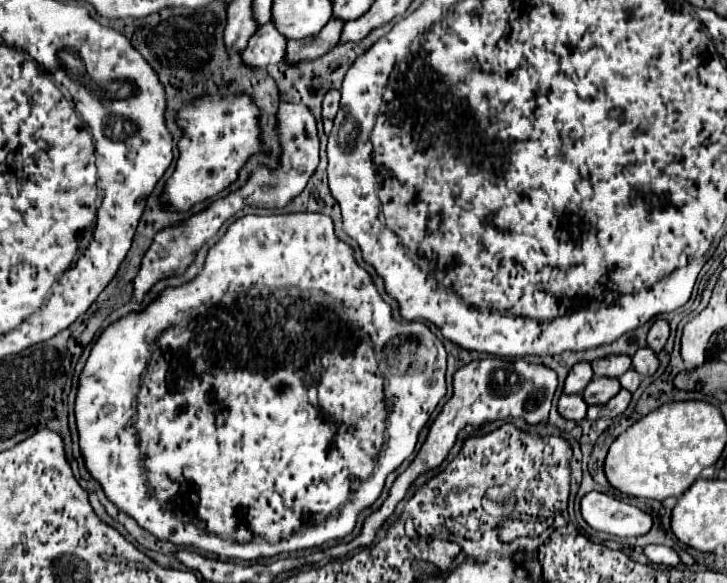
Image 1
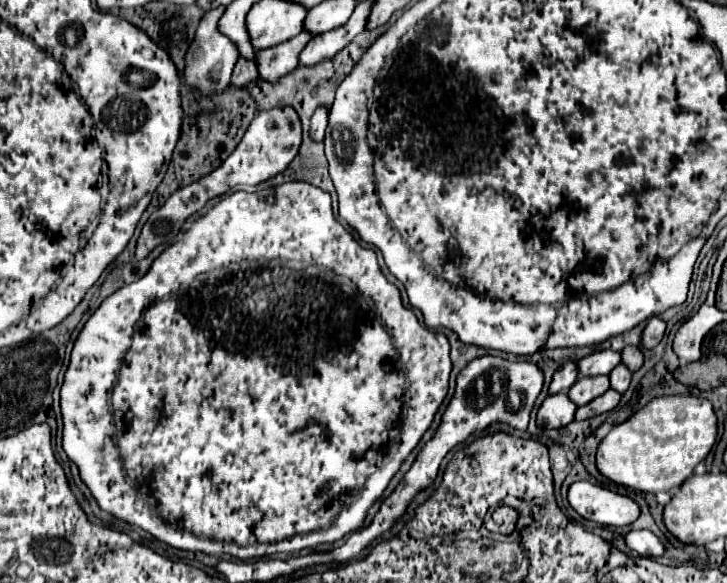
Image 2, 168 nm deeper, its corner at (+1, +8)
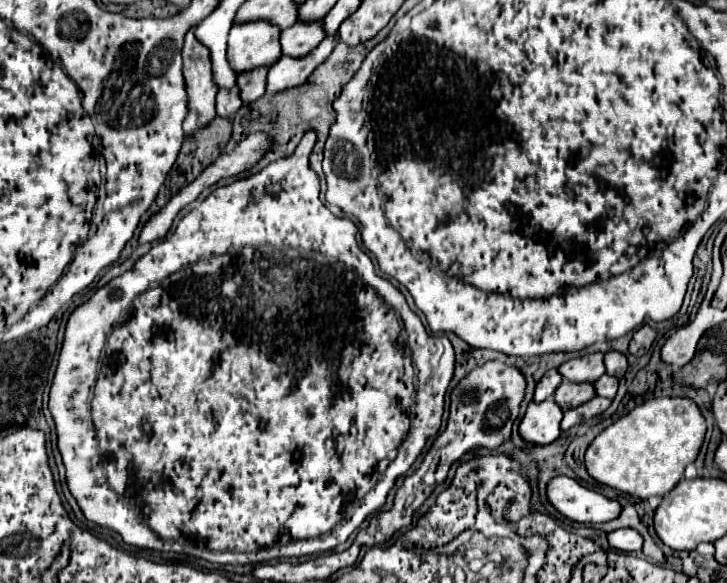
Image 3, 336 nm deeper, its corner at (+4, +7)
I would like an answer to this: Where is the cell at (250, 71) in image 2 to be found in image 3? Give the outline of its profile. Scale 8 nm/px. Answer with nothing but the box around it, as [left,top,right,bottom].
[216,86,242,118]

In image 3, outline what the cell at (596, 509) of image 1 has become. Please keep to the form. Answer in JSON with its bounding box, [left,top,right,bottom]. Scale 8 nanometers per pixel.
[548,476,622,524]

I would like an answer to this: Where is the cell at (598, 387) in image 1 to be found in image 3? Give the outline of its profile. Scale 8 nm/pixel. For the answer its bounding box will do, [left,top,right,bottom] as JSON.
[554,380,596,410]

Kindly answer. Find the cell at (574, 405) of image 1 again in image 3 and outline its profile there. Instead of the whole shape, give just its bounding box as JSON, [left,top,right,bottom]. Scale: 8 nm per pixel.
[520,398,562,446]

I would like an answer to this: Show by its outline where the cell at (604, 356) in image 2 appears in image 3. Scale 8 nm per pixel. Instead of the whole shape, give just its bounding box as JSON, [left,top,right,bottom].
[558,352,604,382]

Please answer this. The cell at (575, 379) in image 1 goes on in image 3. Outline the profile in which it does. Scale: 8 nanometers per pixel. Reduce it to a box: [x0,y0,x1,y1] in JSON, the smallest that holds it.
[534,368,562,402]

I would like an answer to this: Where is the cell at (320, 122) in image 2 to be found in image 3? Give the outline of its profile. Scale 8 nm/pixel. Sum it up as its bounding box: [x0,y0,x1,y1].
[48,130,454,564]

